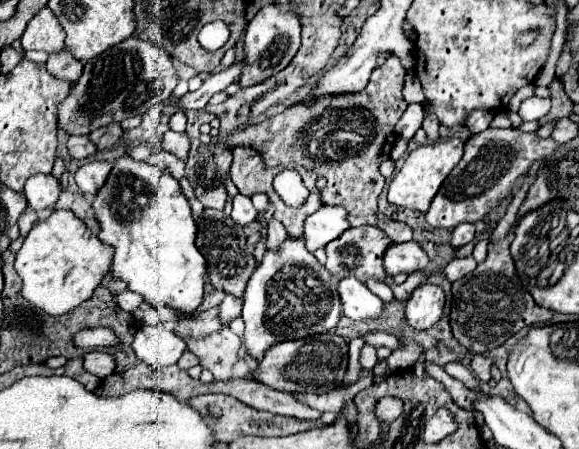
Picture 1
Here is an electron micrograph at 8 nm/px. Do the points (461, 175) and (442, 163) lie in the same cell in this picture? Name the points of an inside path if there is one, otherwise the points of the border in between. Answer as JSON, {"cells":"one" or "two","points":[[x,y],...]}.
{"cells":"two","points":[[425,213],[428,211],[434,196],[438,193],[442,182],[446,181],[450,172],[462,159],[465,142]]}

